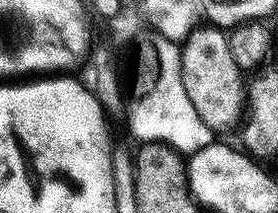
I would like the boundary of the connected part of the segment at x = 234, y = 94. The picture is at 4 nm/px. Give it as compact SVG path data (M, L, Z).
M217 27L205 28L209 29L194 28L180 46L181 78L187 99L191 99L195 111L199 111L210 129L220 131L231 128L237 115L242 114L247 85L243 80L243 70L237 66L235 59L231 59L228 36L220 33Z

